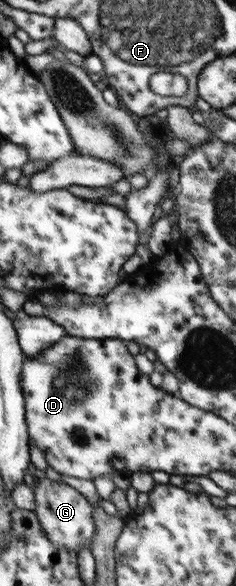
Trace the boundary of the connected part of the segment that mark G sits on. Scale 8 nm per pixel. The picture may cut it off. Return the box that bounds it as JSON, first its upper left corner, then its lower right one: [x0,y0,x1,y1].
[34,477,97,554]

